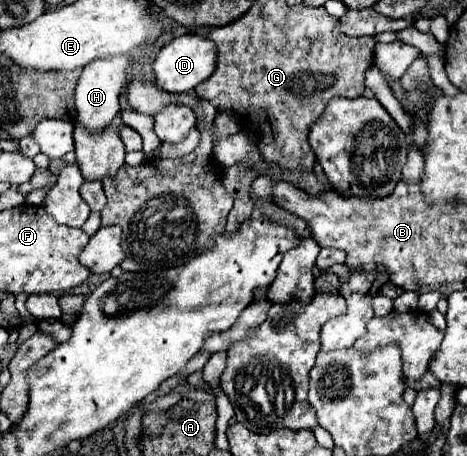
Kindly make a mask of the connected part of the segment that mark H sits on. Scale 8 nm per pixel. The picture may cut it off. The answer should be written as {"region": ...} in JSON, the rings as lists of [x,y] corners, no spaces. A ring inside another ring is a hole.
{"region":[[[124,53],[92,61],[90,65],[84,67],[80,81],[76,85],[76,111],[78,111],[76,121],[82,127],[86,127],[92,133],[98,133],[114,119],[114,115],[120,113],[120,93],[128,83],[128,67],[130,57]]]}

